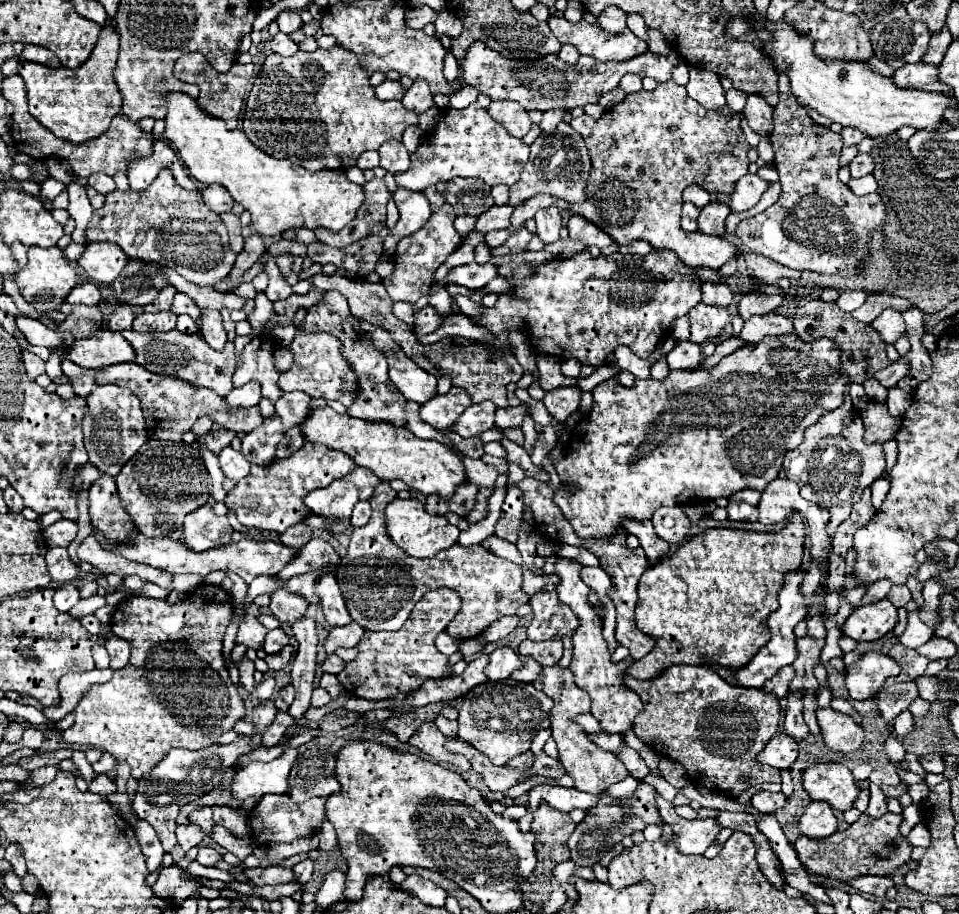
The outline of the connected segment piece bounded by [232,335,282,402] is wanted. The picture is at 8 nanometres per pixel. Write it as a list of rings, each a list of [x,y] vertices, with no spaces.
[[[260,335],[244,346],[242,360],[238,362],[232,380],[234,380],[234,386],[242,386],[250,380],[258,380],[262,386],[262,396],[276,402],[278,396],[282,394],[278,384],[279,376],[280,373],[274,366],[270,337]]]

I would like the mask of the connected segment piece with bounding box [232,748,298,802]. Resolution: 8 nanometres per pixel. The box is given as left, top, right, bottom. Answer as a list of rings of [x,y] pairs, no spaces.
[[[286,748],[280,758],[268,764],[252,762],[238,770],[232,782],[232,796],[244,802],[246,798],[260,800],[264,794],[284,794],[288,790],[288,774],[296,756],[296,748]]]

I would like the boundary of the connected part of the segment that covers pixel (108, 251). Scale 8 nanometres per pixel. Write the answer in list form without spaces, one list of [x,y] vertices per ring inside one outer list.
[[[90,242],[86,246],[86,254],[78,260],[78,264],[98,284],[110,284],[128,264],[128,256],[114,242]]]

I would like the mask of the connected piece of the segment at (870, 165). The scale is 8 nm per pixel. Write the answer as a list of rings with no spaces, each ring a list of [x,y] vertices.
[[[858,154],[852,162],[850,162],[850,174],[852,178],[862,178],[866,174],[870,174],[874,170],[874,160],[870,154]]]

